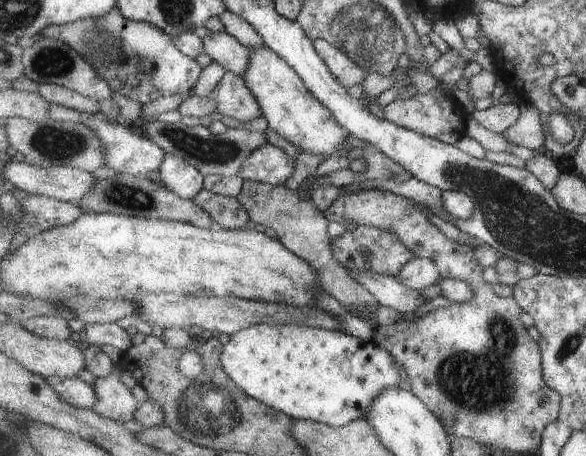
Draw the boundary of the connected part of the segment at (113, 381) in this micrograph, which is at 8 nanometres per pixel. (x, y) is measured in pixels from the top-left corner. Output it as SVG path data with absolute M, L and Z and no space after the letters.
M114 369L107 377L96 378L93 387L98 391L98 403L93 408L98 415L124 424L135 421L136 411L141 404L120 377L118 369Z

